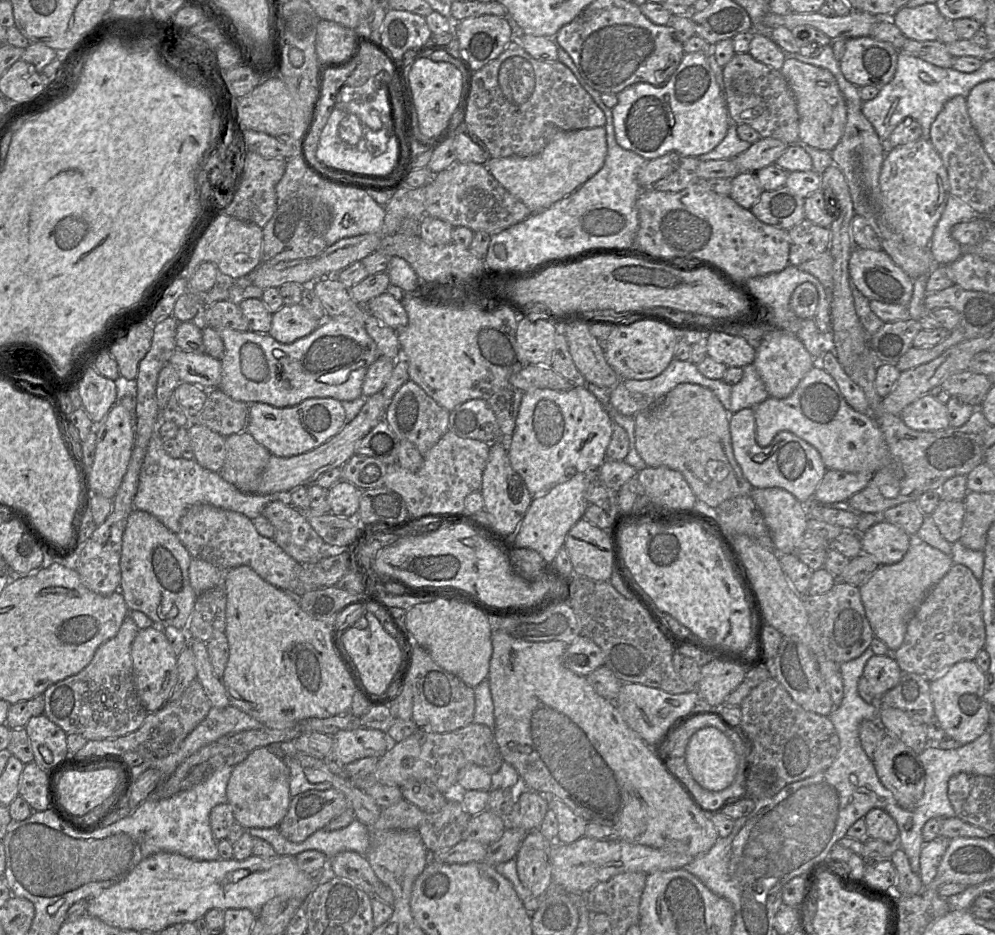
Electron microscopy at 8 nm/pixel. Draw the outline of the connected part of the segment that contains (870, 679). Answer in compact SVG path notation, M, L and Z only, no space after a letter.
M873 655L866 662L863 677L877 703L886 692L899 683L901 670L894 659L890 659L886 655Z

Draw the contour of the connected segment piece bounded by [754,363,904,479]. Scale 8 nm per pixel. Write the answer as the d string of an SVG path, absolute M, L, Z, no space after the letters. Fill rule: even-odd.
M818 363L802 378L799 382L797 387L794 391L786 398L777 399L773 397L768 397L762 403L758 404L754 408L755 414L755 429L756 429L756 442L760 447L766 447L770 445L774 437L782 431L788 431L793 433L794 435L798 436L799 438L803 439L810 445L812 445L820 454L822 461L827 469L838 470L838 471L845 471L851 473L876 473L877 471L883 468L889 468L892 474L897 479L902 479L904 477L904 470L901 464L898 461L895 461L892 455L889 452L887 444L885 442L884 435L877 424L876 419L868 412L868 413L861 413L855 411L844 399L843 395L841 394L836 382L834 379L820 366Z

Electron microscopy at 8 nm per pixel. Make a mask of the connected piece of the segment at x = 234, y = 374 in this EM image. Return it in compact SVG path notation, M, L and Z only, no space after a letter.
M347 316L326 318L309 335L290 344L276 341L269 333L214 328L223 340L225 351L221 362L221 381L218 388L233 400L247 404L261 402L277 408L295 406L310 398L334 398L340 402L362 396L362 384L369 366L380 354L376 343L364 326Z

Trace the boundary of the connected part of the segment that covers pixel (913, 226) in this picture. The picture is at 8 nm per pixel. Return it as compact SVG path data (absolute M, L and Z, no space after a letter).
M918 139L889 149L884 157L879 186L887 218L910 245L929 248L935 226L950 193L947 170L930 139Z

